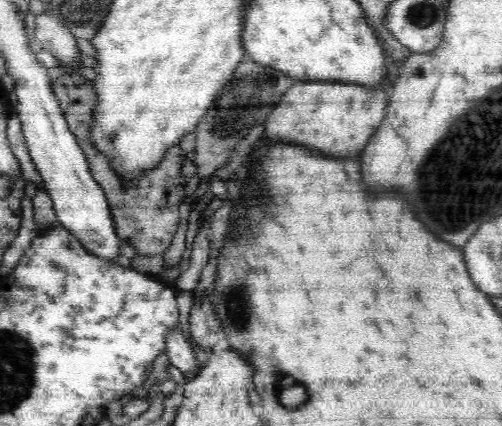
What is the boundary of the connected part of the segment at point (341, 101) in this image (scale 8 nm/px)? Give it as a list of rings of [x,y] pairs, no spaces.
[[[295,81],[268,115],[265,137],[269,141],[297,143],[333,157],[355,157],[381,125],[391,89],[389,85],[381,93],[365,93],[365,89],[353,89],[353,84]]]

